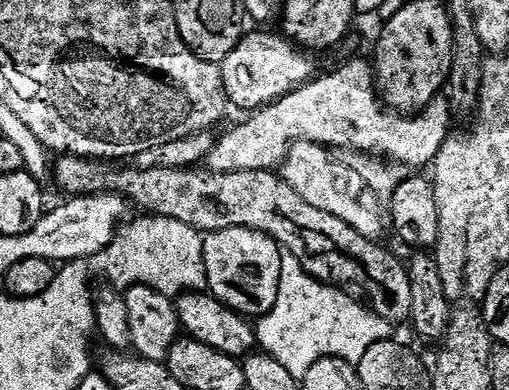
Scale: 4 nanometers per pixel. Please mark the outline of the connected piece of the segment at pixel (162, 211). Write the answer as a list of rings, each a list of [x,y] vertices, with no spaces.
[[[64,154],[58,159],[59,163],[55,166],[55,182],[61,189],[67,193],[67,196],[86,196],[88,194],[101,194],[104,192],[114,192],[120,196],[126,196],[132,203],[136,202],[139,206],[144,206],[144,211],[150,212],[152,215],[159,215],[161,217],[171,217],[173,220],[179,220],[182,224],[192,226],[195,230],[200,232],[210,232],[212,230],[224,230],[225,228],[249,228],[250,230],[256,230],[262,234],[268,234],[279,247],[281,247],[286,253],[292,254],[300,264],[303,265],[303,271],[306,274],[310,274],[311,277],[317,279],[324,284],[330,284],[338,286],[340,288],[351,288],[347,286],[356,286],[359,290],[364,290],[367,293],[366,301],[369,303],[370,309],[375,311],[375,314],[379,318],[384,318],[386,322],[392,324],[398,324],[398,322],[407,322],[411,316],[411,305],[413,304],[413,297],[410,296],[410,276],[408,274],[408,267],[402,262],[399,263],[393,255],[387,250],[382,250],[378,245],[378,241],[367,238],[363,234],[358,234],[349,224],[343,220],[338,219],[337,216],[330,215],[328,212],[318,211],[317,208],[313,208],[313,204],[307,204],[305,200],[301,198],[294,191],[293,188],[286,183],[278,173],[269,170],[242,170],[241,172],[229,172],[228,174],[216,174],[206,168],[190,168],[190,169],[177,169],[173,168],[153,168],[152,170],[140,170],[138,168],[131,168],[131,170],[110,170],[110,165],[104,164],[99,160],[92,160],[90,158],[77,158],[73,154]]]

